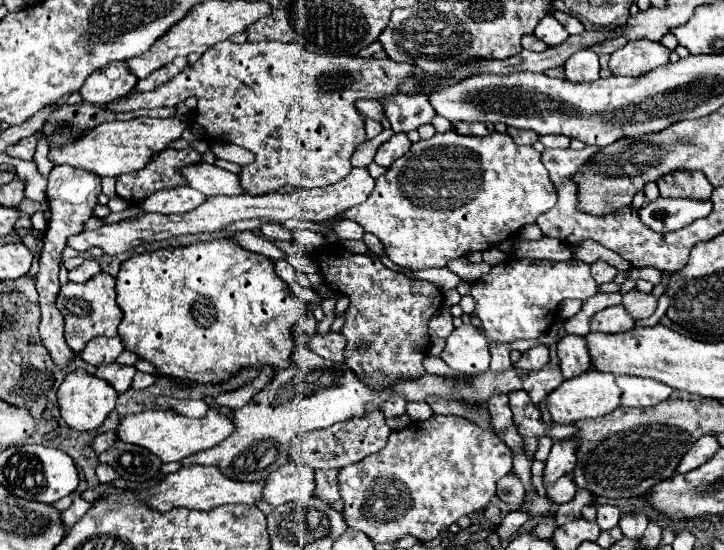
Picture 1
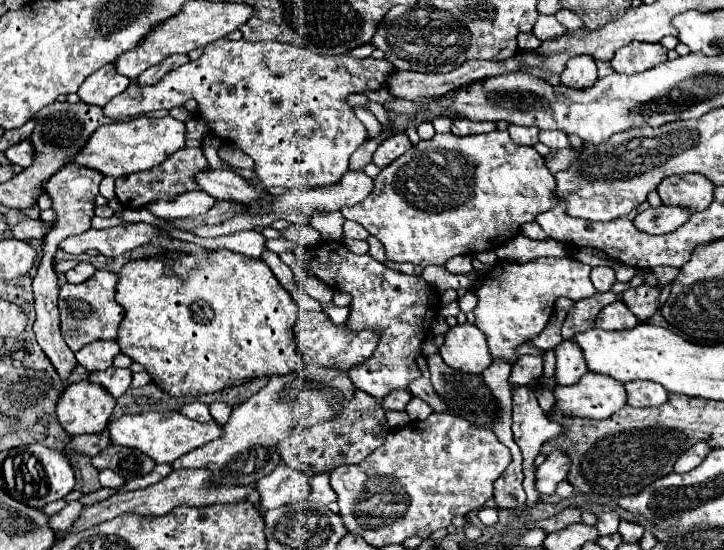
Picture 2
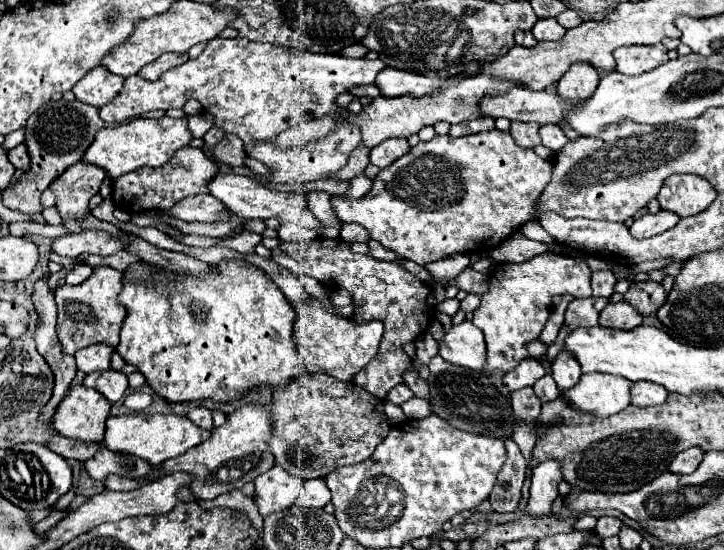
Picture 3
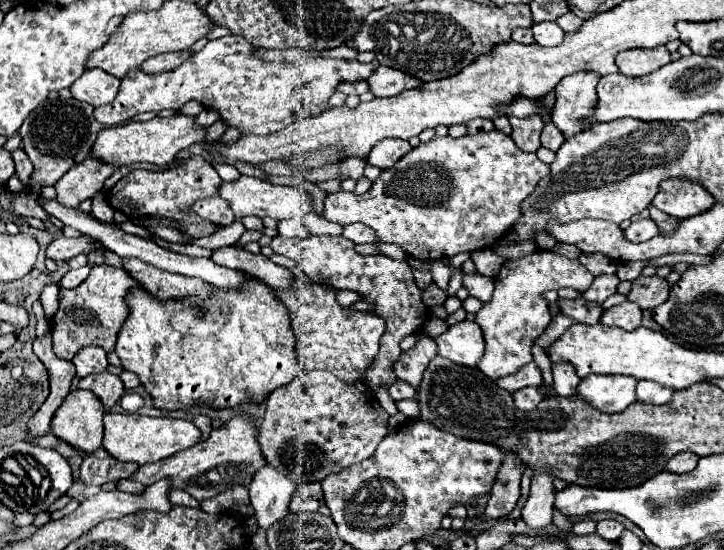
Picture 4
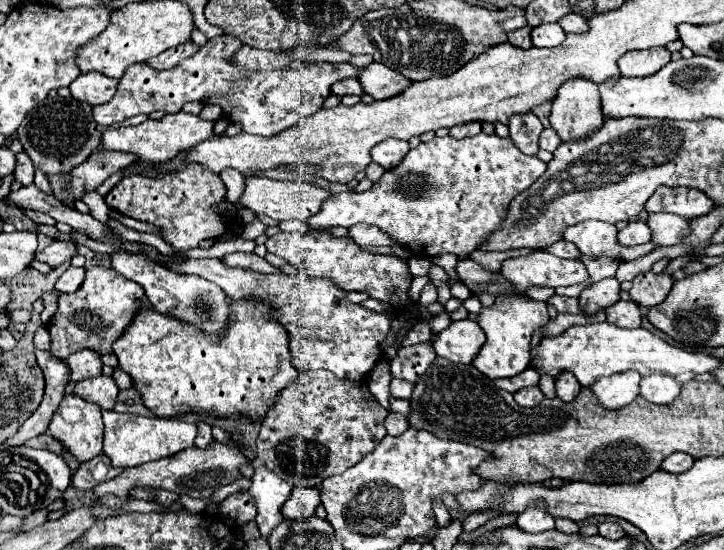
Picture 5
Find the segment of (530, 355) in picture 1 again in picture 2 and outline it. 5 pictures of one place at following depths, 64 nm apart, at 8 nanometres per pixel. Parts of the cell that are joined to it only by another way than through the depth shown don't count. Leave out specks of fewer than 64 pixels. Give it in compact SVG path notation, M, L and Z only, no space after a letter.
M538 350L538 354L520 356L518 362L512 366L510 382L524 386L532 382L534 378L538 378L542 374L542 368L544 368L544 350Z

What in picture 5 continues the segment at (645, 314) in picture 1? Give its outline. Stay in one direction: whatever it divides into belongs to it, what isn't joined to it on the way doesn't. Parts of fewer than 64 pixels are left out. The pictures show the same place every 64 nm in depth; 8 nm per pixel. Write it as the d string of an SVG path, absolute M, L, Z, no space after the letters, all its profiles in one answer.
M644 272L638 274L632 282L630 288L630 298L644 308L652 308L658 306L666 300L670 288L672 288L674 280L670 274L652 274L652 272Z

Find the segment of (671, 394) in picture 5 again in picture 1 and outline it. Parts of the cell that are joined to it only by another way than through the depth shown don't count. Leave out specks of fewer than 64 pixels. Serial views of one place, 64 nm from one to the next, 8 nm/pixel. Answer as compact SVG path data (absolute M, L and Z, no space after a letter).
M616 376L616 384L622 388L622 406L656 406L672 394L668 384L648 380L642 376Z

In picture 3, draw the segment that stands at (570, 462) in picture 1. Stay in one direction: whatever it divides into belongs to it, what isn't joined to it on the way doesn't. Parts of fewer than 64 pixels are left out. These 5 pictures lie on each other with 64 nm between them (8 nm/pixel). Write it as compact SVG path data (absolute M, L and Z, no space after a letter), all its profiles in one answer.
M546 460L534 468L532 486L530 486L530 500L528 500L528 514L534 518L544 518L550 514L550 504L558 496L558 484L562 482L560 476L560 462Z

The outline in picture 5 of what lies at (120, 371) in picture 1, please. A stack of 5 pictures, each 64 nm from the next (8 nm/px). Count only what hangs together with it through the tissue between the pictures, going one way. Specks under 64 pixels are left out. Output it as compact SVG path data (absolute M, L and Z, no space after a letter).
M100 374L96 378L82 380L74 388L74 394L82 396L84 400L96 402L104 410L112 410L114 408L116 398L118 398L118 392L120 390L116 388L116 382L110 376L104 376L104 374Z

